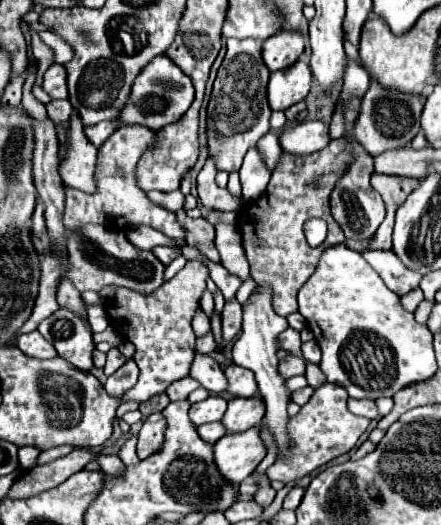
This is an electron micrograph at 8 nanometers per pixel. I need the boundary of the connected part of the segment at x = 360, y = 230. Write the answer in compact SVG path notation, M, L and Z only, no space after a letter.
M351 140L351 144L355 146L355 166L337 182L331 194L331 214L341 226L347 240L369 240L385 218L385 206L369 184L369 178L373 174L373 158L357 142Z

